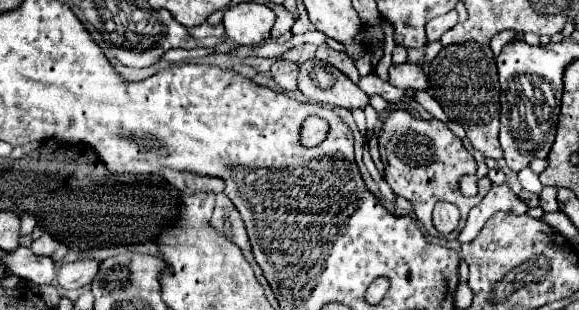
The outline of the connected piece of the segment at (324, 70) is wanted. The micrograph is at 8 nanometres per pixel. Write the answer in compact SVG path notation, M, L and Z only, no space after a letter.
M307 60L299 68L299 90L307 98L345 110L363 110L365 106L369 106L369 96L359 90L359 86L353 84L353 80L339 72L335 66Z

